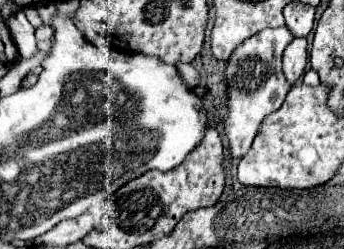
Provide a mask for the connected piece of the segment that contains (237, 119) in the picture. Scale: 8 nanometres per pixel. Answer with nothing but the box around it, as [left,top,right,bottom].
[224,26,294,158]

